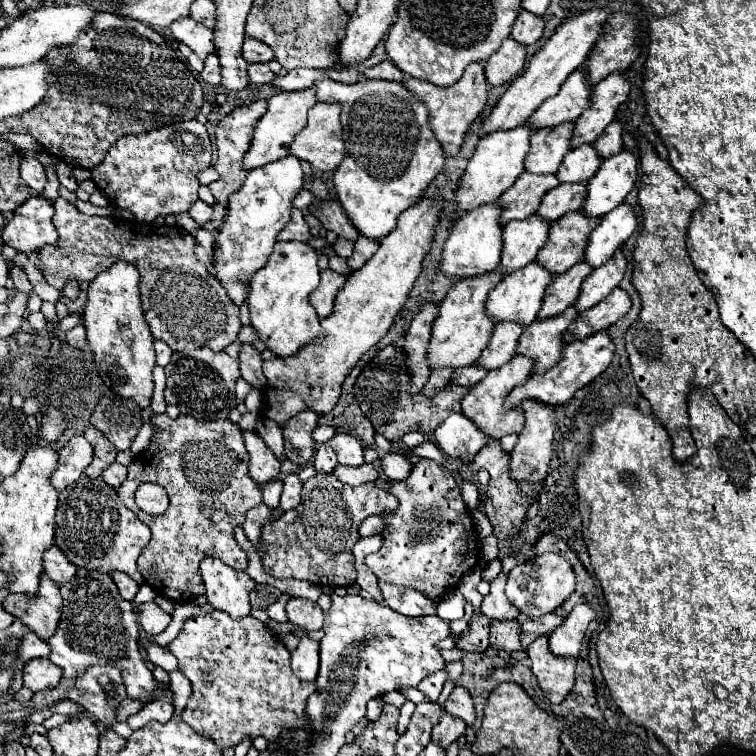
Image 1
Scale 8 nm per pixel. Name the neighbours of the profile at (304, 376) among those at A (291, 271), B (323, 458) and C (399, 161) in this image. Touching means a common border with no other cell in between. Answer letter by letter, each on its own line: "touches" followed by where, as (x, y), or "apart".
A: touches (306, 344)
B: apart
C: touches (400, 214)

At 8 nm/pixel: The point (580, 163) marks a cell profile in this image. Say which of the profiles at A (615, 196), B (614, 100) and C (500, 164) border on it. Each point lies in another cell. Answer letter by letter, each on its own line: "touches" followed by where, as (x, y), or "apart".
A: touches (596, 170)
B: touches (582, 143)
C: apart

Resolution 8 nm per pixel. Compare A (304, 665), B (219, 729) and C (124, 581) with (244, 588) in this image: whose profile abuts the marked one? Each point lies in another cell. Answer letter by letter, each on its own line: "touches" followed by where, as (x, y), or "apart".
A: apart
B: touches (231, 615)
C: apart

